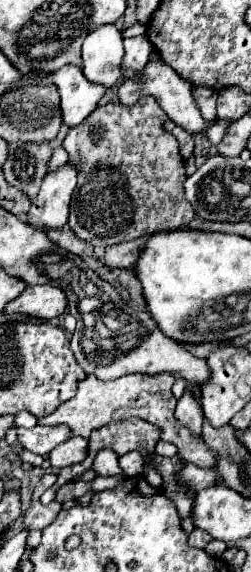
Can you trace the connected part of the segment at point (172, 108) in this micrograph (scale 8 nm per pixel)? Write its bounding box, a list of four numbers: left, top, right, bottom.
[117,52,209,134]

